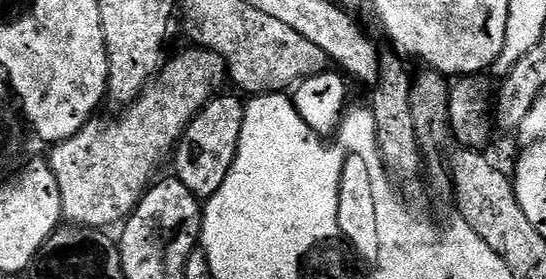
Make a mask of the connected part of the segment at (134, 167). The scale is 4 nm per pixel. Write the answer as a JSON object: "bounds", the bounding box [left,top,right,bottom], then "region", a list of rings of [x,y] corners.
{"bounds":[49,46,225,230],"region":[[[191,46],[188,52],[183,52],[180,56],[175,56],[166,61],[159,68],[157,75],[148,83],[147,87],[143,89],[143,93],[137,97],[137,99],[129,105],[126,105],[122,109],[120,118],[116,124],[98,124],[98,122],[92,122],[82,128],[73,138],[69,138],[65,142],[54,145],[50,149],[51,161],[49,161],[49,167],[55,184],[59,187],[59,211],[62,219],[66,221],[68,225],[78,226],[84,230],[92,230],[91,228],[107,228],[110,224],[118,225],[120,222],[126,221],[127,217],[131,215],[133,209],[138,206],[139,200],[143,197],[143,193],[147,191],[149,185],[152,183],[153,177],[151,175],[155,172],[155,167],[163,160],[163,155],[170,153],[174,149],[175,145],[179,143],[180,138],[183,136],[183,131],[189,126],[189,122],[193,122],[193,118],[196,116],[207,103],[215,99],[216,95],[224,91],[223,80],[225,84],[225,65],[223,59],[216,56],[214,52],[208,50],[203,46]]]}

